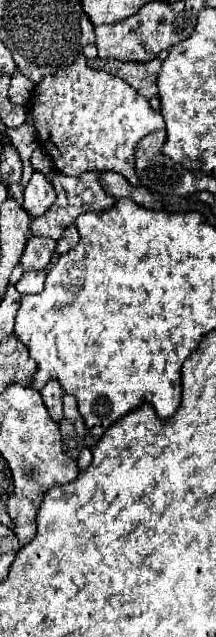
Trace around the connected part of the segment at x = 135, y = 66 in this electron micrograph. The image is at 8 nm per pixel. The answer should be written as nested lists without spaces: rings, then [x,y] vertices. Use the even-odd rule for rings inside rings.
[[[95,58],[95,60],[87,60],[87,64],[91,68],[105,70],[109,74],[115,74],[115,76],[123,78],[127,84],[131,84],[131,88],[135,92],[139,92],[147,100],[157,94],[155,76],[161,70],[161,60],[159,58],[153,58],[151,62],[115,62],[115,60]]]

